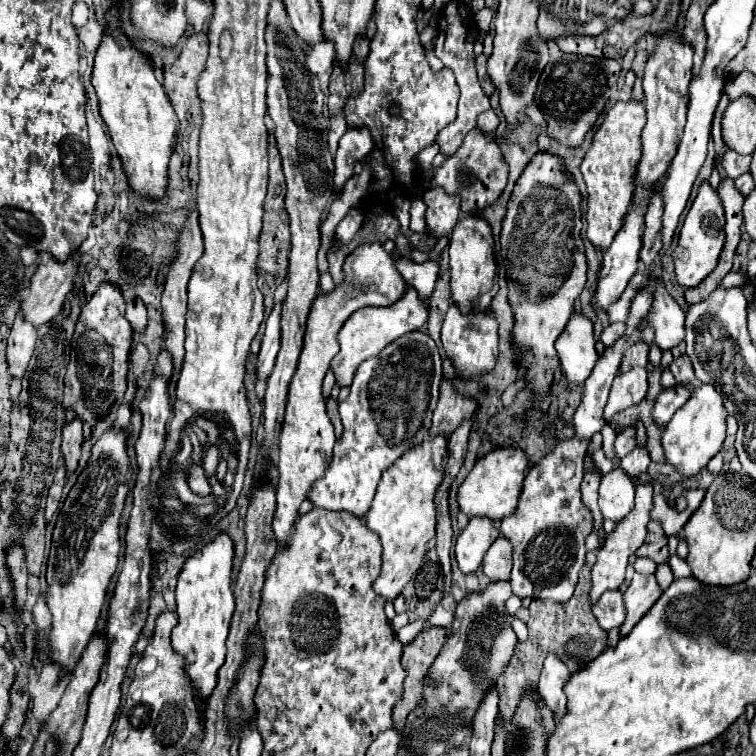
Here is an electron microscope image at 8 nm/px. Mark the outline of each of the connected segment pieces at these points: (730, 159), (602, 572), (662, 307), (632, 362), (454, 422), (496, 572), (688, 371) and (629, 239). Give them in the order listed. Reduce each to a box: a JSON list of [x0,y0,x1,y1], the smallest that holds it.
[[721,150,751,178],[591,484,653,604],[649,286,685,350],[619,340,649,372],[429,382,477,440],[483,536,513,582],[669,358,699,386],[593,206,645,310]]

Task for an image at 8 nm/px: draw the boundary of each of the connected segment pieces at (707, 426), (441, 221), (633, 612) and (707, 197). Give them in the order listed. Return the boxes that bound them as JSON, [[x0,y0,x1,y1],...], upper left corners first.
[[661,384,727,476],[423,188,459,238],[621,572,663,636],[673,180,725,288]]

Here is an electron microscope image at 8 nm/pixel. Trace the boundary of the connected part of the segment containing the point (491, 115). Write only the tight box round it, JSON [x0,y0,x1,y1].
[477,110,499,132]

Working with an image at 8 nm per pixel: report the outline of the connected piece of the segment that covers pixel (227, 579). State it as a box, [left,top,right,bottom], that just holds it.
[173,532,235,700]

